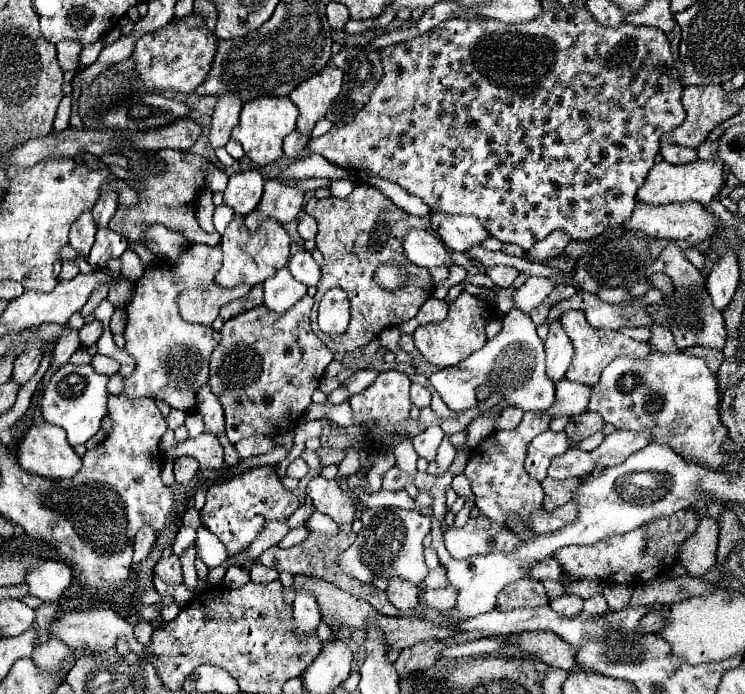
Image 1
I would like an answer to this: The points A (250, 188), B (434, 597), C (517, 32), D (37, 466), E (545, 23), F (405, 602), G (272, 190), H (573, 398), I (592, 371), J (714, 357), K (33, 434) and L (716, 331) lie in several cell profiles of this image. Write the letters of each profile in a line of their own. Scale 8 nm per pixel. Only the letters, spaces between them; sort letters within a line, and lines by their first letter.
A
B
C E
D K
F
G
H
I
J
L

